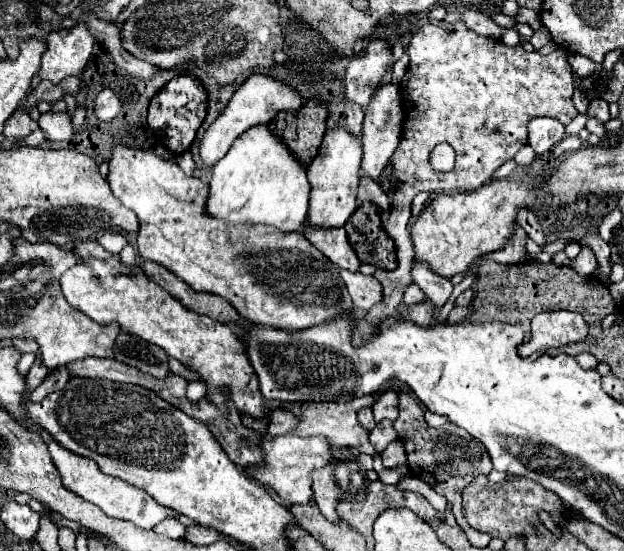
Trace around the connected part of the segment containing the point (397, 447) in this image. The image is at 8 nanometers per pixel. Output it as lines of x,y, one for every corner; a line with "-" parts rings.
400,440
390,442
388,448
380,456
382,456
382,462
386,468
398,468
398,466
406,464
406,450

